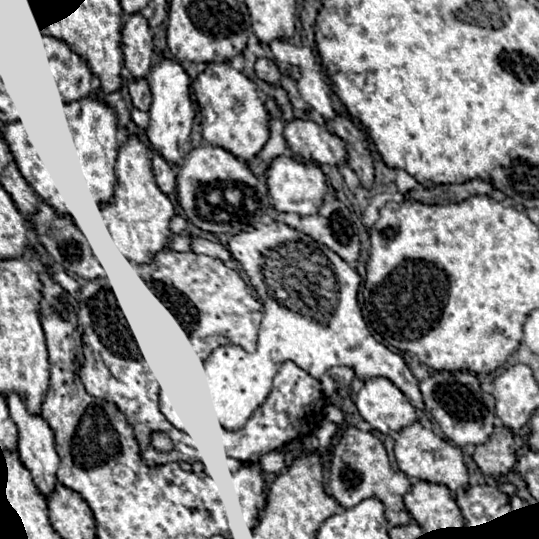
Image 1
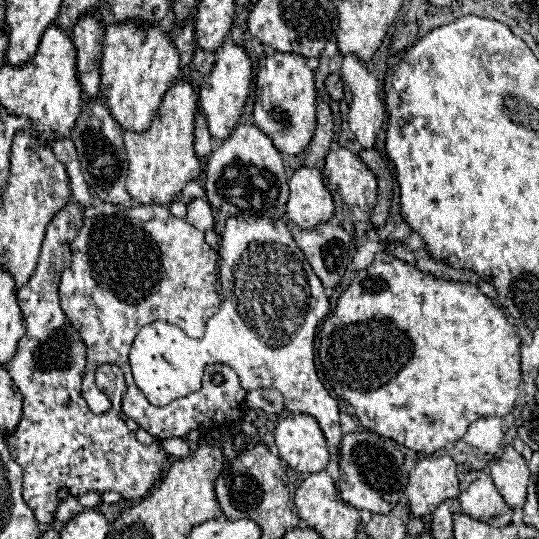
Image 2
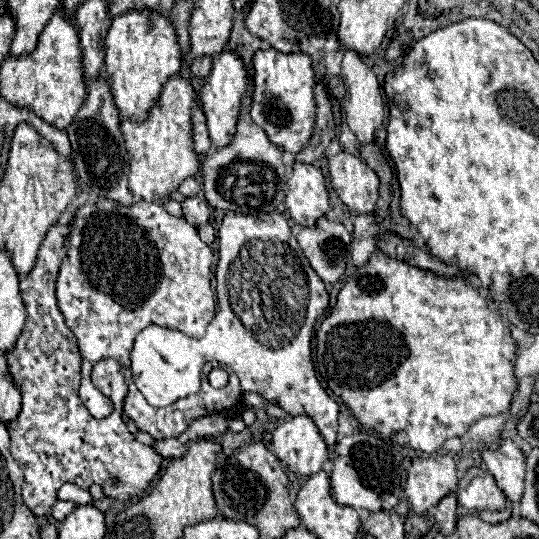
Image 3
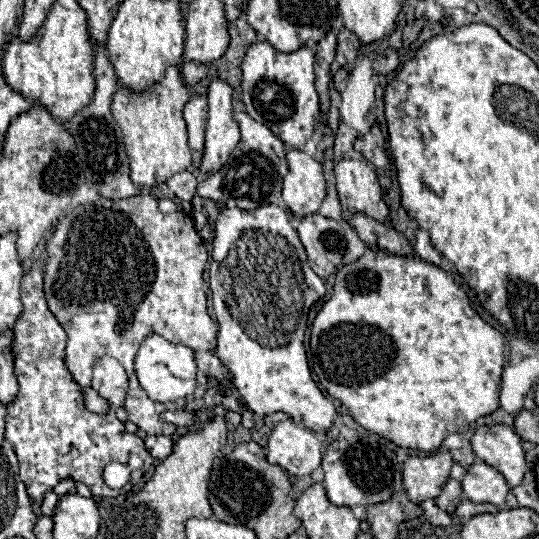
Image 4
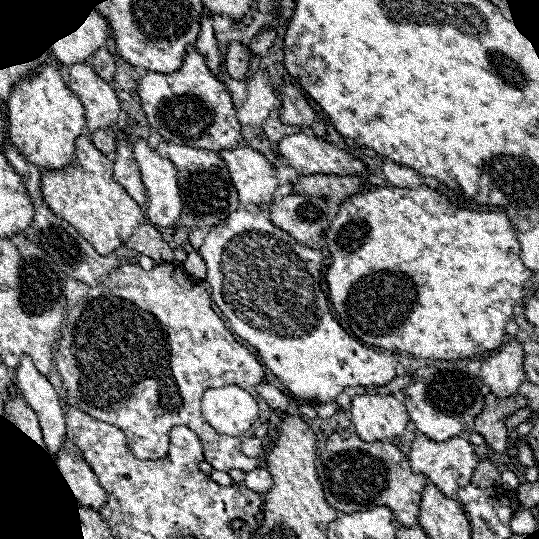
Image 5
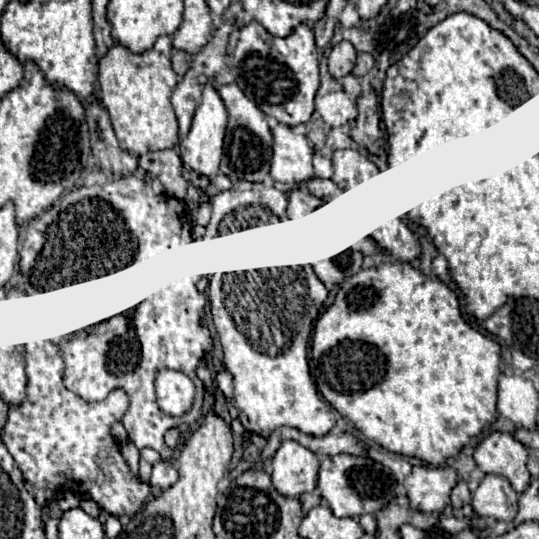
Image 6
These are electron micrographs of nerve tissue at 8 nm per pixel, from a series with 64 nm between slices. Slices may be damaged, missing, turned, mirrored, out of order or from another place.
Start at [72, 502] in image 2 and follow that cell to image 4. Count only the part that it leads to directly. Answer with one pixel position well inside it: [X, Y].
[49, 504]

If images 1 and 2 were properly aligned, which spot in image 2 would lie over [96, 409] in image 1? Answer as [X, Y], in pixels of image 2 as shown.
[67, 327]

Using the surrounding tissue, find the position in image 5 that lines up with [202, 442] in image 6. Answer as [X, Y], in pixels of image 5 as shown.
[276, 437]

